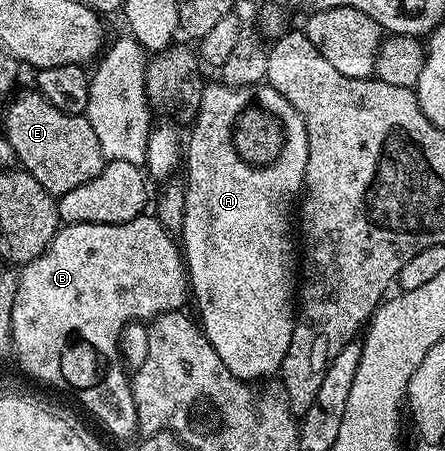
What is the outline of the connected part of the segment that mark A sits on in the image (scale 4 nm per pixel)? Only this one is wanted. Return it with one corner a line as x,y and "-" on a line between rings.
222,81
208,82
203,88
201,105
190,124
191,136
185,139
185,169
187,165
187,183
185,182
185,209
183,210
183,230
181,232
181,250
187,265
189,291
193,303
199,306
198,322
207,339
213,345
217,357
238,379
263,381
280,370
283,358
289,349
289,341
293,337
293,329
297,318
297,243
291,240
293,235
293,208
305,187
307,162
309,161
309,141
305,121
277,89
266,82
257,83
254,87
228,87

